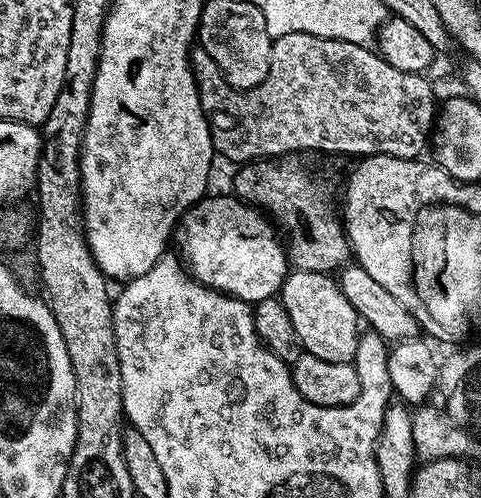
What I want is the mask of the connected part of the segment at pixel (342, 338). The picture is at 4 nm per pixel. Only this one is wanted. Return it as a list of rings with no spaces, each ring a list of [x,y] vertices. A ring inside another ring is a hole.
[[[293,269],[284,280],[284,287],[279,292],[280,303],[290,316],[290,324],[296,333],[296,341],[307,353],[321,357],[322,360],[352,362],[362,333],[362,319],[340,291],[337,279],[328,272],[310,272]]]

